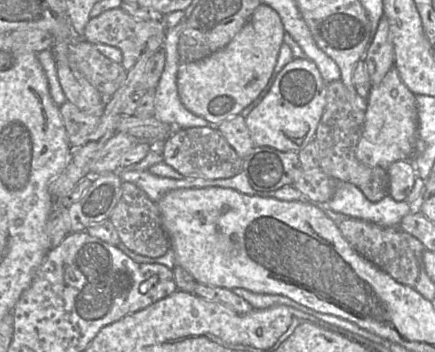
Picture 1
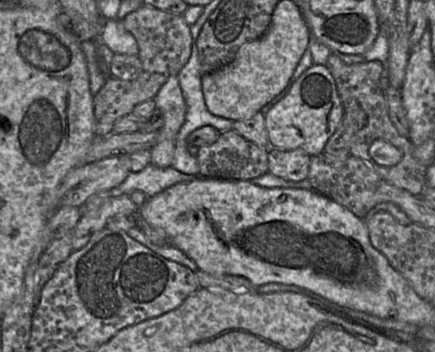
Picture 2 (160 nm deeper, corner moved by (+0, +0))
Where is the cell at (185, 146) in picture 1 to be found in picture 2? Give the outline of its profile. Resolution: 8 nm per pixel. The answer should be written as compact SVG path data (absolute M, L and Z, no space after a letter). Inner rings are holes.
M224 131L216 142L198 148L194 154L198 167L198 177L251 181L268 173L268 148L262 148L244 139L234 131Z

